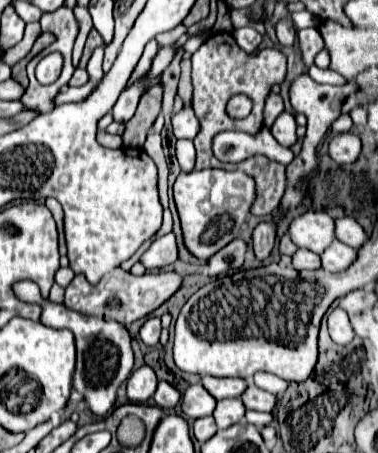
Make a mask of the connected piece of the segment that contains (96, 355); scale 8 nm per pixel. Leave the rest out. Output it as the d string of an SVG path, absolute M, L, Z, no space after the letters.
M41 299L39 305L43 307L43 315L41 315L43 325L65 327L73 331L75 347L77 347L77 363L71 385L75 391L83 395L83 401L93 415L105 417L115 403L117 389L129 377L135 363L129 329L125 325L119 325L119 321L103 321L101 317L87 317L83 313L75 313L73 309L67 309L65 305L51 303L49 299Z

